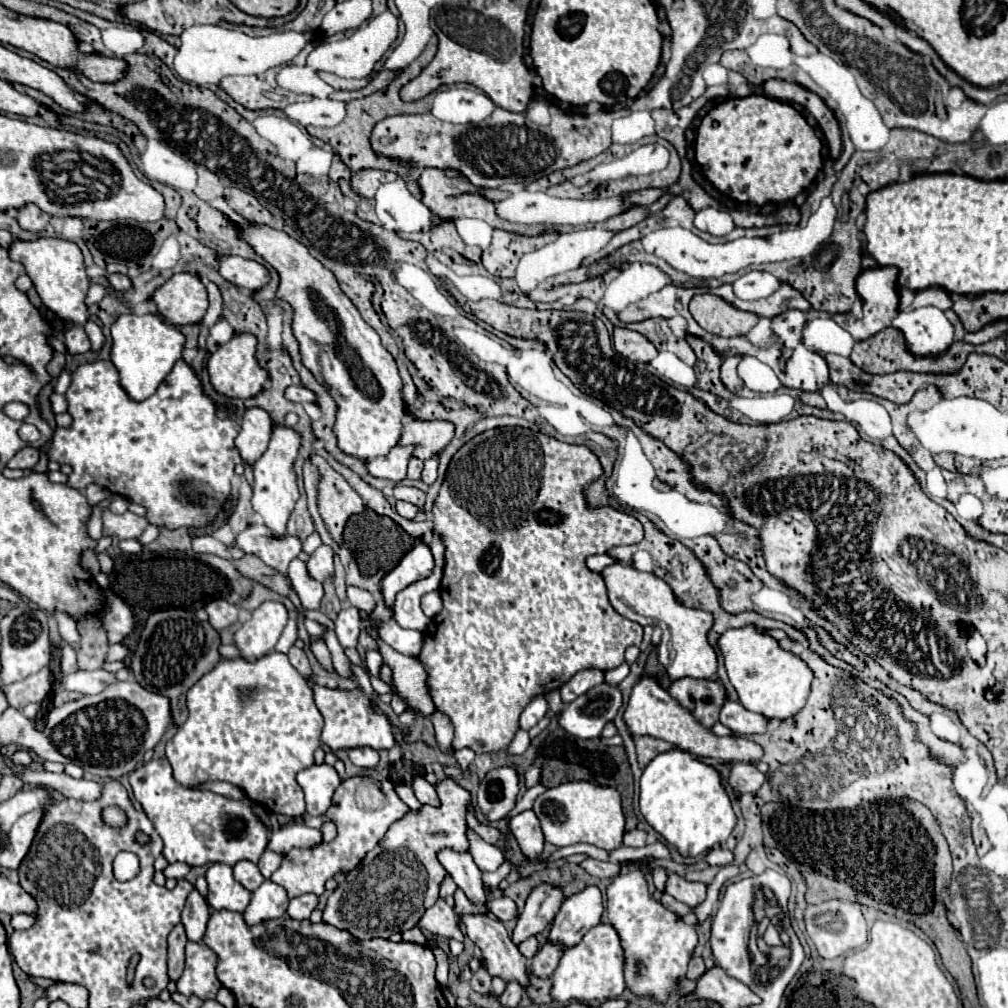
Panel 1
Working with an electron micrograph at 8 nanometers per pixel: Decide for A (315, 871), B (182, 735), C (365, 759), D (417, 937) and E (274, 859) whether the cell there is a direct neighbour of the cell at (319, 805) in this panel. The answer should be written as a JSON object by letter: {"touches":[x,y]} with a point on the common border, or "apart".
{"A":{"touches":[332,797]},"B":{"touches":[301,786]},"C":"apart","D":"apart","E":"apart"}

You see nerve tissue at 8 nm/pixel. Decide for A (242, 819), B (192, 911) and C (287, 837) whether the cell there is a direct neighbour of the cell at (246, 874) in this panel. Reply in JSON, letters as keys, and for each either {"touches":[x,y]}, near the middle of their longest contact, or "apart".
{"A":{"touches":[246,860]},"B":"apart","C":"apart"}

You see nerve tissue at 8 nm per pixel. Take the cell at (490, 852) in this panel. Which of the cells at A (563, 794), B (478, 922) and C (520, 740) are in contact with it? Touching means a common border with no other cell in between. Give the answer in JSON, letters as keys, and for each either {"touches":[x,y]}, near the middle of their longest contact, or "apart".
{"A":"apart","B":"apart","C":"apart"}

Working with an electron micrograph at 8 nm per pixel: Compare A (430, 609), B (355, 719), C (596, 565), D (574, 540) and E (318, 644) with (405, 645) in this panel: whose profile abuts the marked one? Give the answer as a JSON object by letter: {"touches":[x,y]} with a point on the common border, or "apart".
{"A":"apart","B":"apart","C":"apart","D":{"touches":[422,645]},"E":"apart"}

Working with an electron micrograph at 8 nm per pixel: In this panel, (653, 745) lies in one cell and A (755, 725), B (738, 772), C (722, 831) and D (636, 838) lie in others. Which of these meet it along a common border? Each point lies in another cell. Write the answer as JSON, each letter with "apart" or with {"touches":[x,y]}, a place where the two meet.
{"A":"apart","B":"apart","C":{"touches":[656,755]},"D":"apart"}

